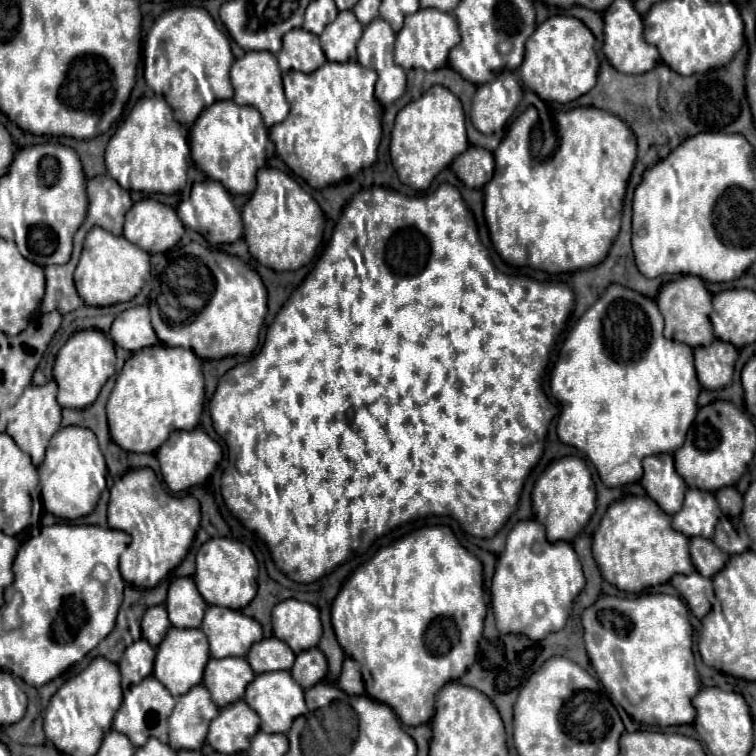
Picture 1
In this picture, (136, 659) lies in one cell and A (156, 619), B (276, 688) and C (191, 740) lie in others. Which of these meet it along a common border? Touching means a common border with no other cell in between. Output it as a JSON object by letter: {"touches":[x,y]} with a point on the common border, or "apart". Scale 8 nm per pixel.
{"A":{"touches":[148,642]},"B":"apart","C":"apart"}

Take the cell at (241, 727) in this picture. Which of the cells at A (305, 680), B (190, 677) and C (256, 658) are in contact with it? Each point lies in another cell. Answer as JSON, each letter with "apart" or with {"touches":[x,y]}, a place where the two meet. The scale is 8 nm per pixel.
{"A":"apart","B":"apart","C":"apart"}

